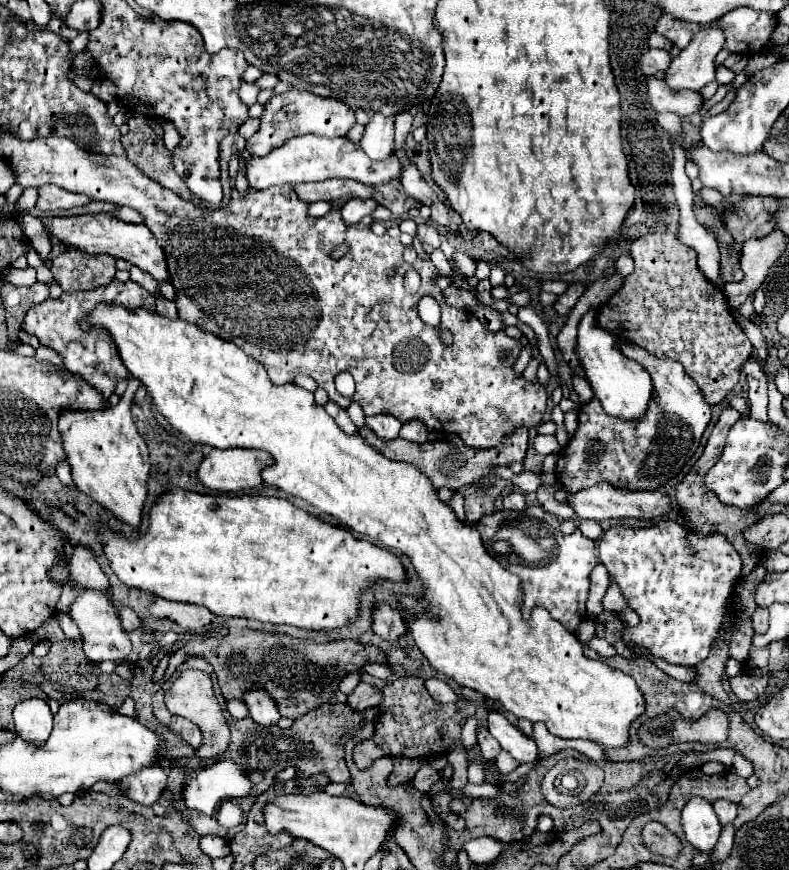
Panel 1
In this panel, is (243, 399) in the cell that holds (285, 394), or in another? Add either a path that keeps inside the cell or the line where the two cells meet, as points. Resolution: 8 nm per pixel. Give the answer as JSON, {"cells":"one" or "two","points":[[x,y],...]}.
{"cells":"one","points":[[265,403]]}

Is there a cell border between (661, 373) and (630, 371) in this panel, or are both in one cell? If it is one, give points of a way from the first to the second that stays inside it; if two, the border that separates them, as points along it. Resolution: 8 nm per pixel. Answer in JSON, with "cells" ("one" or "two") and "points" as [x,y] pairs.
{"cells":"two","points":[[647,412],[650,401],[653,400],[654,384],[652,378],[640,363],[626,357],[619,350]]}

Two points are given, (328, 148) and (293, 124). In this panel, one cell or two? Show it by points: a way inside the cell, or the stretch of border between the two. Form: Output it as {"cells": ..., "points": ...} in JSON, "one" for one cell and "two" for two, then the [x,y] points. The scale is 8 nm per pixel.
{"cells":"two","points":[[251,155],[266,156],[270,151],[285,145],[286,141],[300,135],[318,134],[330,139],[338,137],[347,138]]}

